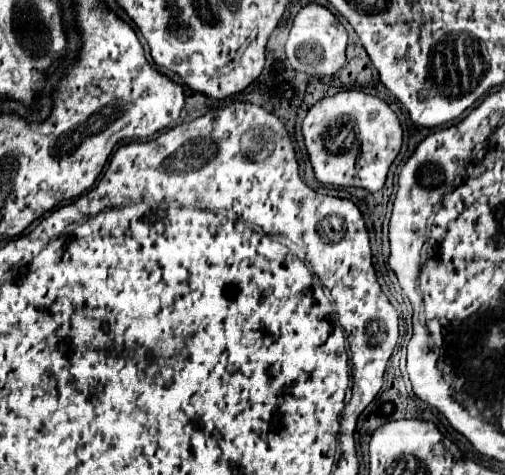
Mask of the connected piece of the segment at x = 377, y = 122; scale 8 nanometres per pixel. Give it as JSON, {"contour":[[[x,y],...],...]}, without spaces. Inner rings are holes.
{"contour":[[[342,90],[318,100],[302,122],[302,136],[316,174],[322,184],[358,186],[378,192],[402,148],[402,126],[390,106],[360,90]]]}

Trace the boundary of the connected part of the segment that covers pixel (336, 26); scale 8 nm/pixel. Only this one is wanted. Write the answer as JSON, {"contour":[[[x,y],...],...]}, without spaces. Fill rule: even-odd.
{"contour":[[[306,4],[294,16],[288,42],[286,42],[286,56],[294,70],[310,74],[310,76],[332,76],[336,74],[344,60],[346,60],[346,30],[336,20],[336,16],[320,6],[320,4]]]}

